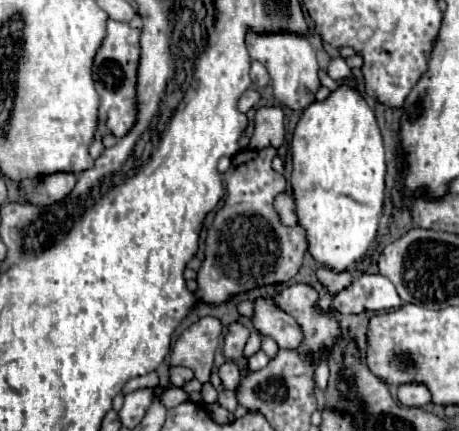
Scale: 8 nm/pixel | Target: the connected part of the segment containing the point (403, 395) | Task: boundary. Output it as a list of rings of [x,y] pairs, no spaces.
[[[407,384],[407,386],[399,386],[397,398],[403,406],[425,406],[431,402],[431,394],[425,386],[421,384]]]

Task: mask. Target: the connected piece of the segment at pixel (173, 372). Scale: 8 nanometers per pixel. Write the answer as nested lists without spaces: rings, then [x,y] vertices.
[[[179,366],[179,368],[171,368],[171,370],[169,370],[169,380],[171,380],[171,384],[173,384],[173,386],[179,386],[179,388],[181,388],[185,382],[189,382],[193,376],[195,376],[195,374],[193,374],[193,370],[189,370],[189,368],[181,368],[181,366]]]

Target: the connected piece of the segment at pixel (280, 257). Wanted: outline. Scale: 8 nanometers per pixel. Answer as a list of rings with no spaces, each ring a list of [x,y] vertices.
[[[263,148],[263,150],[241,150],[231,158],[231,168],[223,174],[227,184],[227,198],[223,208],[217,212],[205,240],[205,260],[201,264],[201,270],[197,274],[199,290],[195,296],[209,304],[223,304],[233,294],[277,284],[277,282],[289,282],[301,268],[303,254],[307,252],[307,238],[305,230],[301,226],[283,226],[273,210],[273,200],[277,194],[285,192],[285,176],[275,172],[271,168],[271,160],[277,154],[275,148]]]

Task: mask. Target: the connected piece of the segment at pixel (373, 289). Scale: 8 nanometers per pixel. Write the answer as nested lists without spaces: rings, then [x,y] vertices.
[[[363,274],[333,298],[333,310],[339,314],[359,314],[363,310],[379,312],[399,308],[403,302],[395,286],[381,274]]]

